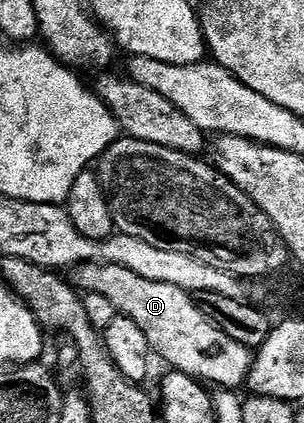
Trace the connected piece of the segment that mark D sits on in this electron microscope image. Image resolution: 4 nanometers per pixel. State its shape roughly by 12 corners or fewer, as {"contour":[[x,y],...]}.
{"contour":[[84,262],[78,291],[107,296],[174,371],[236,391],[251,350],[189,291]]}

